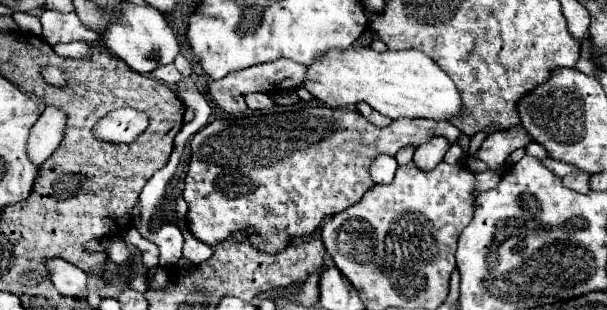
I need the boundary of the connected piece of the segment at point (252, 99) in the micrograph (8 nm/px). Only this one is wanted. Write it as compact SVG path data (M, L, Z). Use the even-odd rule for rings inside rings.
M253 92L253 94L247 94L247 96L245 96L245 102L247 102L247 106L249 106L251 110L269 108L269 106L275 104L273 98L271 98L269 94L265 94L265 92Z

